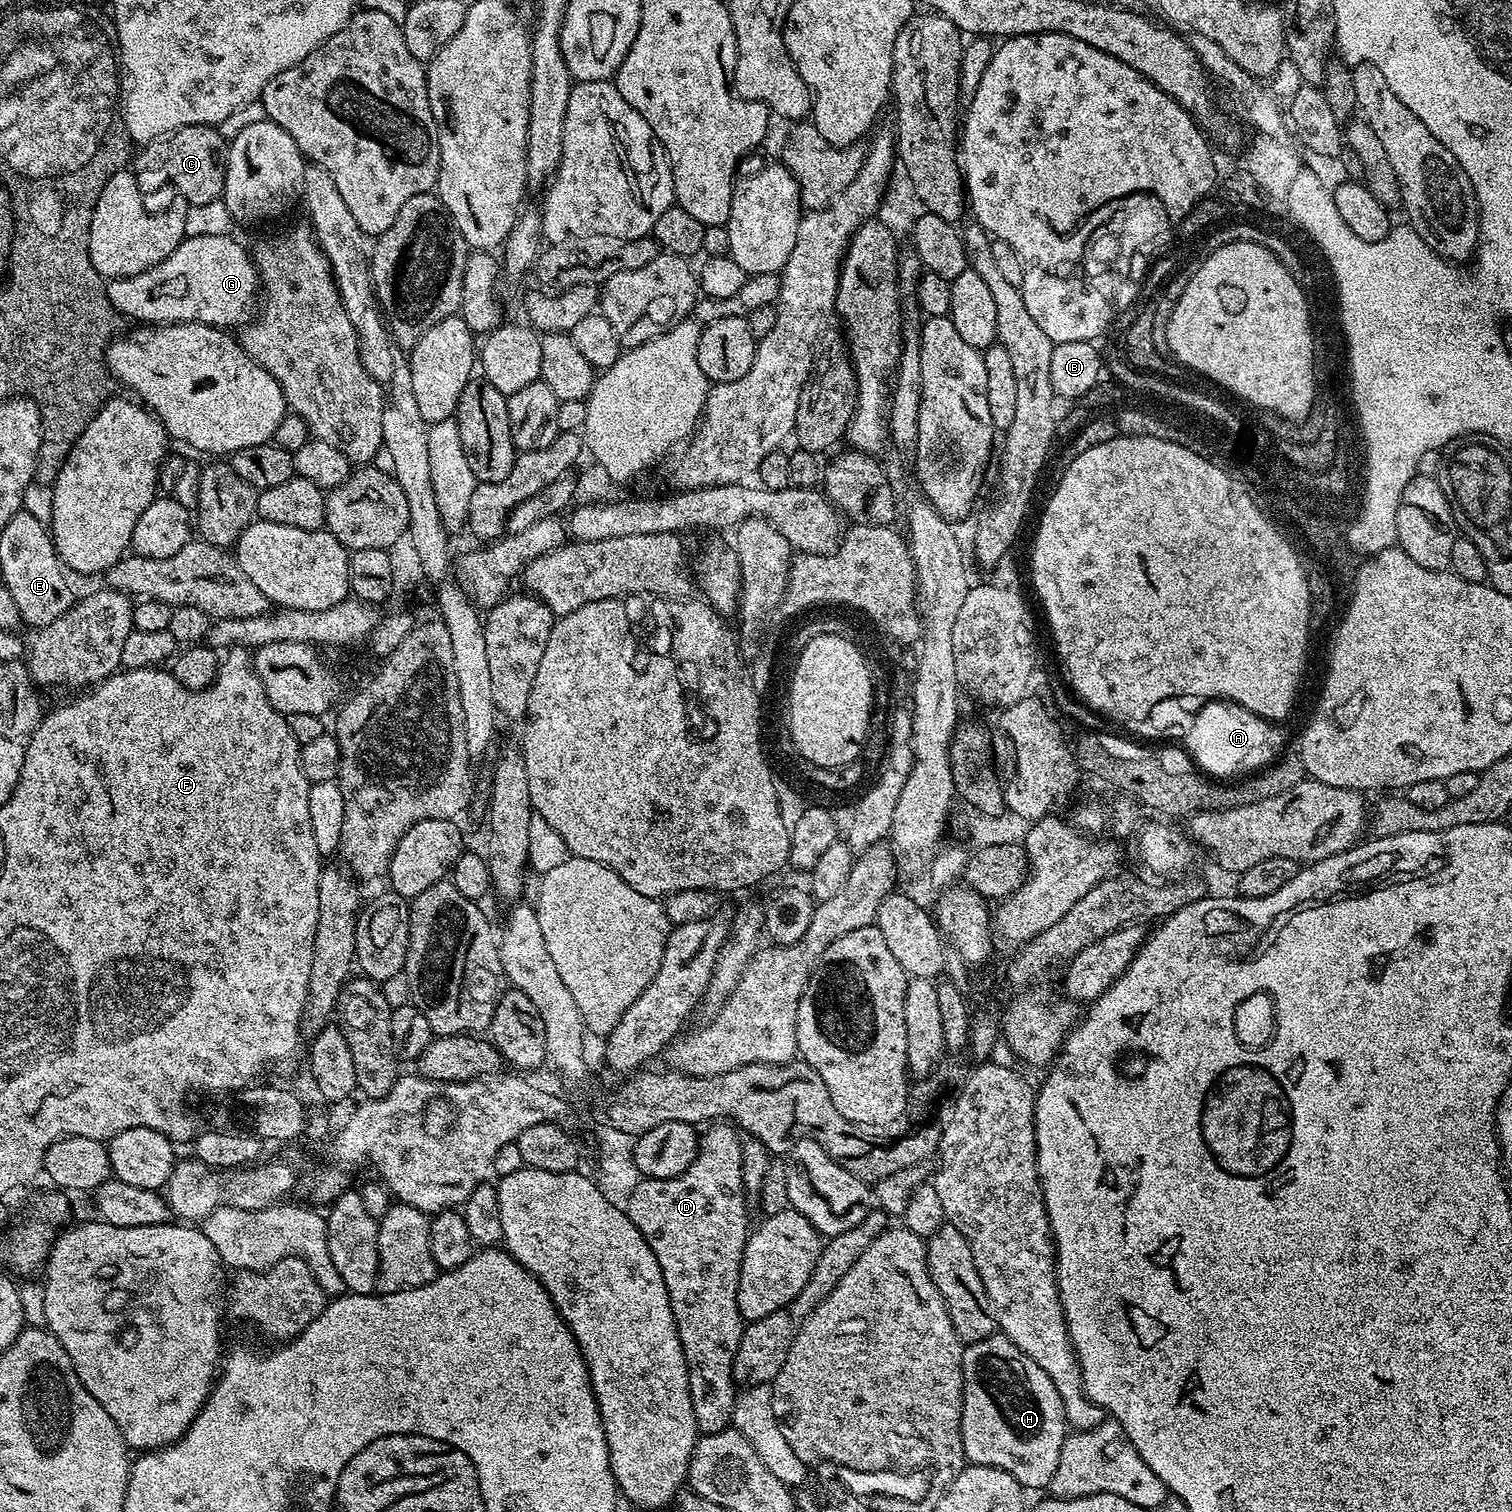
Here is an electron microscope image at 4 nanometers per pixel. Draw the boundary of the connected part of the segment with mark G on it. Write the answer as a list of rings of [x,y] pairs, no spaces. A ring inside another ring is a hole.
[[[231,235],[224,236],[214,236],[214,237],[206,237],[206,236],[189,236],[185,238],[184,241],[178,246],[178,250],[174,250],[174,254],[170,254],[170,258],[166,258],[162,262],[158,262],[158,266],[150,266],[150,270],[142,270],[142,274],[134,274],[130,278],[118,278],[117,280],[108,280],[106,283],[106,298],[110,298],[110,306],[114,306],[114,310],[121,316],[129,316],[130,319],[136,320],[132,322],[139,322],[144,326],[155,326],[158,324],[211,324],[214,328],[223,328],[227,329],[229,327],[228,324],[236,324],[235,326],[243,326],[249,321],[253,319],[254,309],[258,304],[258,273],[256,271],[256,263],[252,261],[249,249],[247,247],[243,248],[242,245],[239,244],[236,240],[231,240]]]

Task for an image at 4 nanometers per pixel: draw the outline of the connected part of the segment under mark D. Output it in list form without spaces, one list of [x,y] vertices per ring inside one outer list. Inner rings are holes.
[[[724,1122],[713,1123],[705,1132],[692,1165],[669,1180],[641,1179],[628,1198],[626,1211],[658,1258],[686,1354],[696,1427],[709,1436],[731,1425],[738,1395],[732,1367],[746,1321],[736,1303],[750,1225],[744,1205],[741,1137]]]

